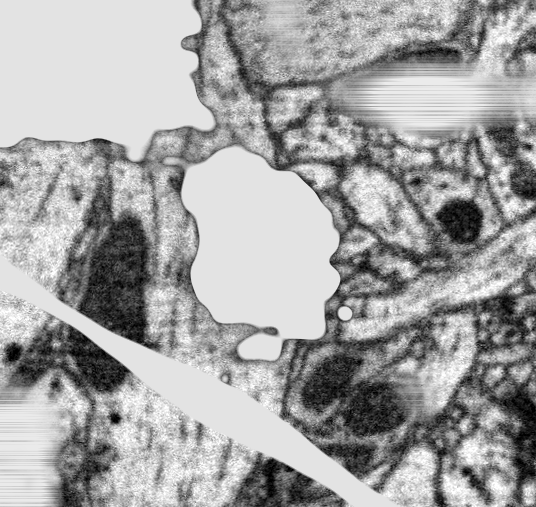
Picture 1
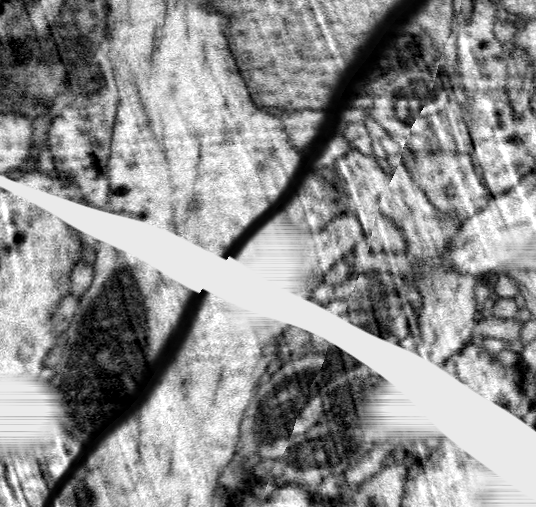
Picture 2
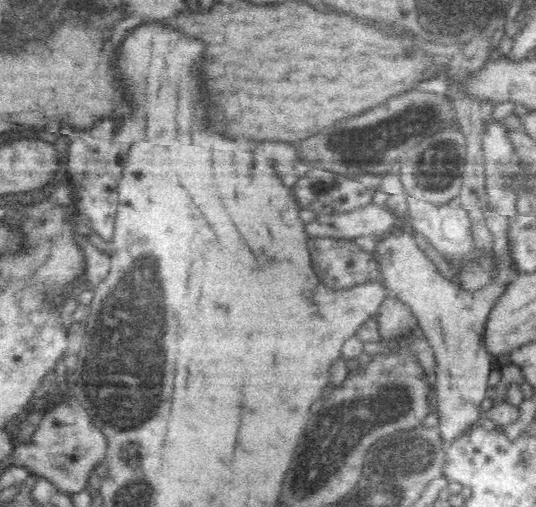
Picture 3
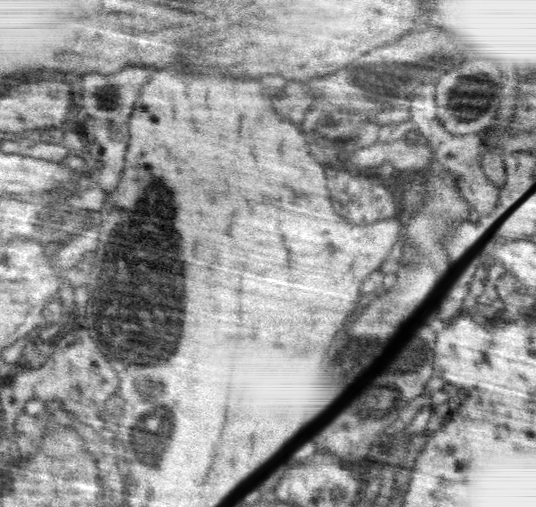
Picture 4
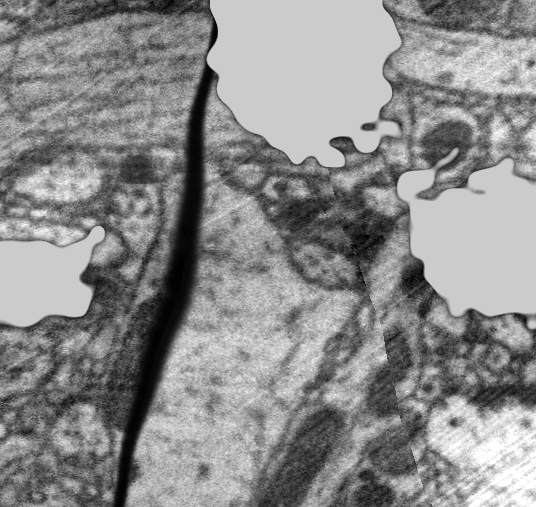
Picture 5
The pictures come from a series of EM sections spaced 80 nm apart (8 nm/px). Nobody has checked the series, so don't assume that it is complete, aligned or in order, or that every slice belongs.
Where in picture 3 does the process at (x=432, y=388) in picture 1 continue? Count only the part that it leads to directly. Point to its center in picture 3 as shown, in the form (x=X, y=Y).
(x=454, y=321)

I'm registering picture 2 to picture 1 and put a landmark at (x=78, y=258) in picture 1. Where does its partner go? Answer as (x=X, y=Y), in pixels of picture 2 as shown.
(x=67, y=320)

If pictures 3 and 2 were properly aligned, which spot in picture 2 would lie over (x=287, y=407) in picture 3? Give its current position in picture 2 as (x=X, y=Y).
(x=237, y=377)

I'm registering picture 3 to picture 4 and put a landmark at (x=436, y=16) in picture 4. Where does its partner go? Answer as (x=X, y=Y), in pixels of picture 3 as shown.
(x=406, y=85)

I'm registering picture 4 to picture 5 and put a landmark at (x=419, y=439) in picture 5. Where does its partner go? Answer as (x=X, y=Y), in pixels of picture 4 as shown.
(x=428, y=363)

